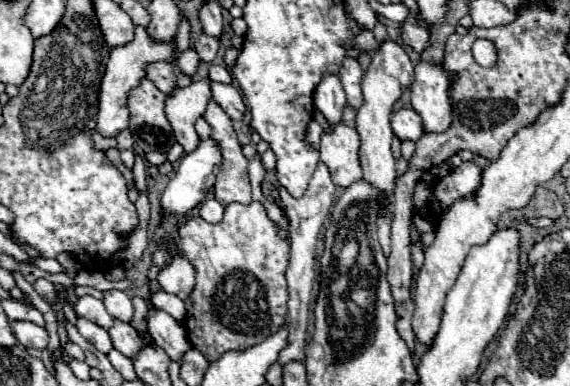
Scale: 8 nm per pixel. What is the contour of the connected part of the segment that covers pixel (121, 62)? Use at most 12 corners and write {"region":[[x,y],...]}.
{"region":[[145,26],[111,50],[99,94],[97,130],[129,126],[127,98],[145,66],[173,62],[175,42],[157,42]]}

